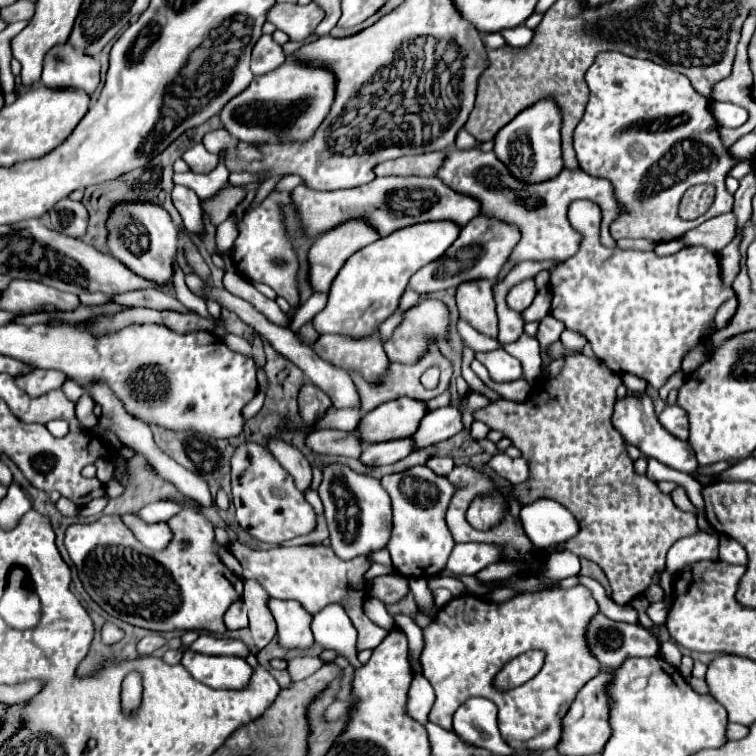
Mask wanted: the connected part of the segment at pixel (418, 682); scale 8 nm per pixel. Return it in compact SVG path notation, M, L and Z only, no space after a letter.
M416 674L408 692L408 712L414 720L418 720L420 724L426 724L428 714L432 710L432 702L436 700L434 690L430 686L430 682L422 676Z

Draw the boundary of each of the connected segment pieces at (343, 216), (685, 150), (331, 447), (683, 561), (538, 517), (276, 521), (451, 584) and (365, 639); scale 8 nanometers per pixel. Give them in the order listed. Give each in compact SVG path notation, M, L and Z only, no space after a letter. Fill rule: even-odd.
M388 176L376 178L370 184L358 188L334 192L318 192L308 186L296 186L292 190L292 202L300 214L300 220L308 236L324 234L326 230L350 218L364 218L380 232L380 236L388 236L394 230L428 220L452 220L460 226L466 226L472 218L480 214L480 202L468 198L466 194L454 192L450 186L444 186L444 182L440 182L440 178L436 176Z
M602 52L586 72L586 82L590 88L590 102L584 118L574 130L574 150L580 168L586 174L604 178L614 186L614 196L622 206L622 216L618 216L610 226L614 240L650 238L656 242L668 242L680 238L684 232L700 226L702 222L732 210L734 196L726 190L724 180L740 160L724 150L724 142L720 142L720 134L716 134L720 124L712 118L708 98L700 96L684 74L650 60L632 58L620 52ZM692 184L714 184L716 206L712 206L706 216L694 222L684 222L678 218L678 204Z
M314 430L306 444L316 454L334 454L334 456L348 456L360 458L362 454L362 440L358 430L344 432L344 430Z
M698 530L688 538L680 538L670 550L666 560L666 570L676 576L684 566L698 560L716 560L718 558L718 534Z
M538 498L536 502L524 504L520 520L534 546L544 550L550 550L580 532L576 518L562 504L550 498Z
M242 442L232 454L232 502L236 506L236 522L256 540L268 544L282 544L296 536L308 534L316 528L316 514L314 508L306 502L304 494L296 490L294 478L276 462L276 458L256 442Z
M432 577L428 580L428 588L430 588L430 592L434 592L436 588L449 589L453 597L458 597L466 593L464 584L458 578L454 577Z
M232 542L228 550L238 558L242 564L242 578L256 580L272 598L280 600L296 600L304 606L306 612L316 614L328 604L342 604L348 618L352 620L354 628L358 630L358 642L356 650L374 650L386 636L388 630L376 626L364 612L362 602L368 594L364 574L370 568L368 556L352 558L352 560L340 560L336 558L334 550L330 546L298 546L298 548L270 548L270 550L252 550L240 542Z

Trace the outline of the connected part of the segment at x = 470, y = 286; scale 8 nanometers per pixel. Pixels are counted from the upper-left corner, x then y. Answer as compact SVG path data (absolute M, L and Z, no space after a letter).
M480 278L472 282L462 282L456 288L456 306L460 318L464 318L478 332L496 338L498 318L492 294L492 280Z

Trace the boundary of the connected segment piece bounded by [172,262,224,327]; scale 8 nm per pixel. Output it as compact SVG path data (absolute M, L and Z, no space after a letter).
M176 262L175 266L174 266L174 276L172 277L172 283L174 285L174 289L175 289L175 295L176 298L190 311L196 312L201 316L204 316L206 318L212 318L212 320L218 320L218 324L216 327L218 326L223 326L224 323L223 321L221 322L219 319L216 319L213 316L210 316L210 314L207 311L206 308L206 301L204 301L204 299L194 295L189 288L187 287L186 283L185 283L185 275L184 273L181 271L178 263Z

